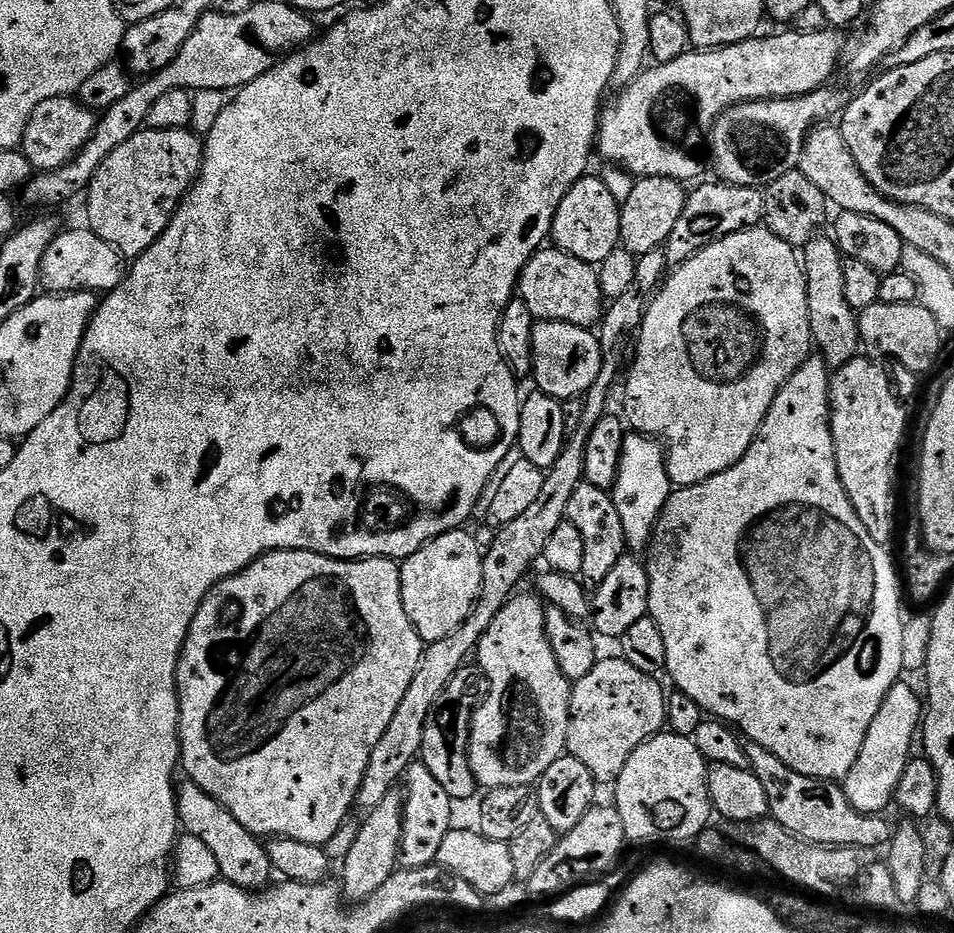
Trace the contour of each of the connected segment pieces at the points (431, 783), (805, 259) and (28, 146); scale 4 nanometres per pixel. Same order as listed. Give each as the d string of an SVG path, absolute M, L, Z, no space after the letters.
M422 762L411 764L402 784L404 797L404 825L400 843L400 864L405 868L421 868L438 861L438 850L442 850L442 838L453 831L452 808L454 802L446 790L434 779L434 774L426 770Z
M813 238L803 245L802 263L806 278L806 298L810 310L810 330L812 343L818 349L829 369L835 370L846 366L846 362L861 355L860 322L858 313L846 302L846 285L842 279L844 260L835 239L820 240Z
M70 96L46 98L46 102L42 102L38 110L34 110L34 114L30 114L30 122L26 122L22 141L23 154L36 172L58 170L74 160L82 146L90 142L97 119L97 113L91 112L79 99Z

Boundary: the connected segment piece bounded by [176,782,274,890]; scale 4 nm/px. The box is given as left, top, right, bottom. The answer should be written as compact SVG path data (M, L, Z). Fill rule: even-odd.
M191 782L181 783L176 789L176 814L180 817L180 827L191 839L202 842L210 854L214 854L214 862L218 862L218 870L223 879L234 886L249 890L263 890L269 887L268 880L274 876L271 860L267 856L265 845L226 806L222 806L206 790Z

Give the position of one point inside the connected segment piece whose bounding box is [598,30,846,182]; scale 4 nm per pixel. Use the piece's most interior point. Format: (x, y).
(659, 126)

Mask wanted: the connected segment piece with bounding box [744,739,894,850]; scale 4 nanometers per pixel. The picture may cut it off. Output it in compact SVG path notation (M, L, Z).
M745 739L744 749L749 767L758 778L758 782L762 782L771 819L778 821L790 834L806 841L807 844L818 844L825 848L858 846L859 848L880 850L891 841L894 828L891 823L888 825L887 815L865 816L864 813L854 810L839 783L830 780L815 780L806 774L798 774L798 770L790 770L790 766L786 766L786 762L782 762L782 758L770 754L770 750L766 750L766 746L758 746L753 740Z

